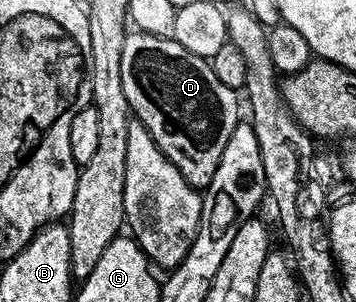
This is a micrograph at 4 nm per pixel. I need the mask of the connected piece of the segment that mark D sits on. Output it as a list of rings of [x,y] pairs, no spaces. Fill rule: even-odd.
[[[131,32],[124,43],[124,52],[120,58],[120,79],[124,82],[124,99],[128,99],[130,112],[144,127],[148,127],[148,135],[164,151],[164,155],[184,175],[192,188],[202,191],[208,183],[212,183],[212,175],[216,175],[216,167],[220,163],[220,155],[224,155],[224,146],[228,143],[228,135],[240,124],[238,117],[238,97],[235,90],[224,87],[220,79],[216,79],[216,71],[212,71],[210,61],[205,57],[193,54],[192,51],[174,40],[173,37],[148,35]]]

